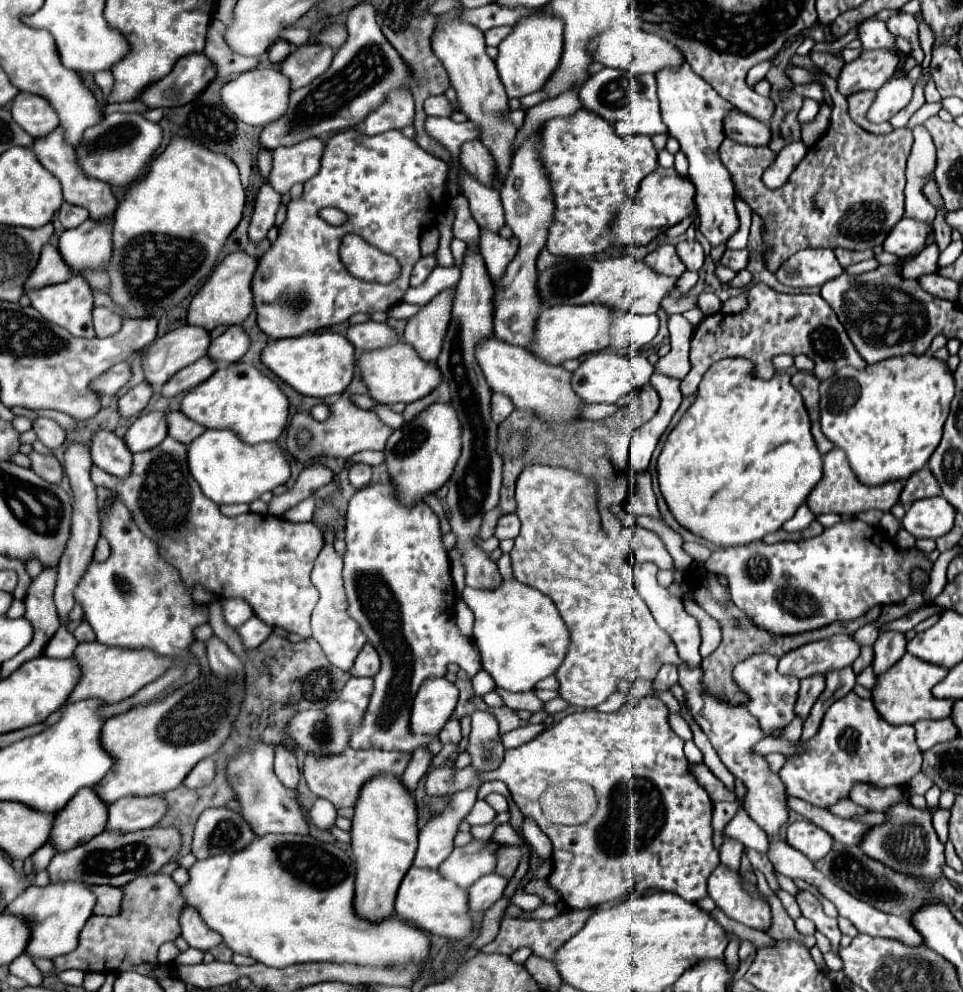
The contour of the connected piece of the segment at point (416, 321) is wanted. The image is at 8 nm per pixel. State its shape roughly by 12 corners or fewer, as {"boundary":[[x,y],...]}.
{"boundary":[[445,289],[405,327],[403,341],[435,363],[451,319]]}

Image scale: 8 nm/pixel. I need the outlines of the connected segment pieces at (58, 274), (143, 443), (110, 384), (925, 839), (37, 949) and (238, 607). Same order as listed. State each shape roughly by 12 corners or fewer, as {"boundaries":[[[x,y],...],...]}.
{"boundaries":[[[45,245],[25,289],[63,283],[73,275],[61,253]],[[165,413],[141,415],[125,445],[141,453],[167,437]],[[117,363],[91,381],[97,395],[115,395],[131,379],[129,363]],[[909,801],[861,837],[861,851],[917,879],[943,875],[931,813]],[[89,883],[29,887],[7,913],[31,921],[29,957],[77,947],[97,897]],[[225,599],[225,621],[231,627],[253,617],[243,599]]]}

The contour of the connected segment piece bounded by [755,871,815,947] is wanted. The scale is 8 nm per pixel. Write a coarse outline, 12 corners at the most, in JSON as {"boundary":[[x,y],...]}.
{"boundary":[[756,871],[757,887],[768,898],[773,939],[801,939],[807,947],[815,937],[797,933],[793,919],[770,889],[765,876]]}

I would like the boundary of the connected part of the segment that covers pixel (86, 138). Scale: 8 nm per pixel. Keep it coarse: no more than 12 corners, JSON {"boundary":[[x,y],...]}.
{"boundary":[[111,113],[85,131],[87,177],[127,187],[161,145],[143,115]]}

